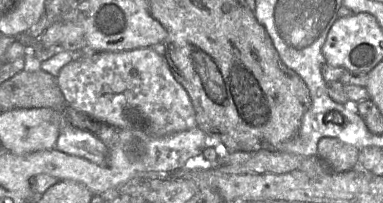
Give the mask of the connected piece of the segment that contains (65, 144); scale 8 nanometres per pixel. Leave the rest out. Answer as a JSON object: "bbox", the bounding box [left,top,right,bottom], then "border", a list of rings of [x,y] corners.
{"bbox":[56,122,108,165],"border":[[[67,122],[60,130],[56,147],[66,154],[85,158],[97,165],[106,165],[108,148],[95,134]]]}

